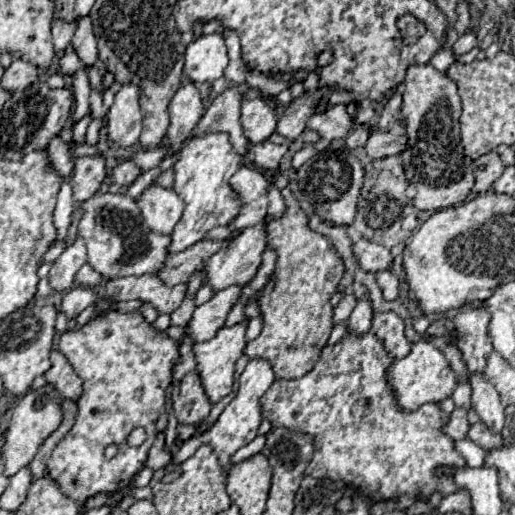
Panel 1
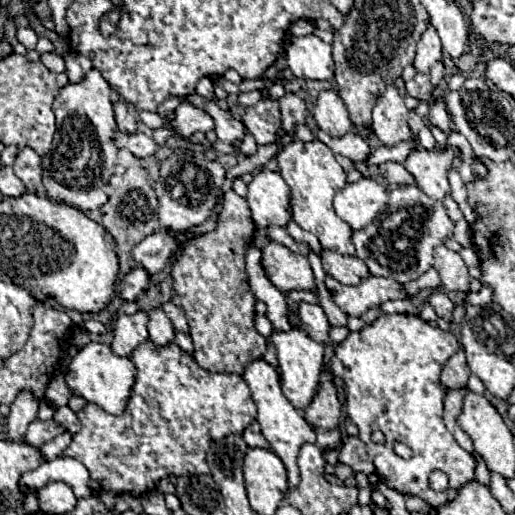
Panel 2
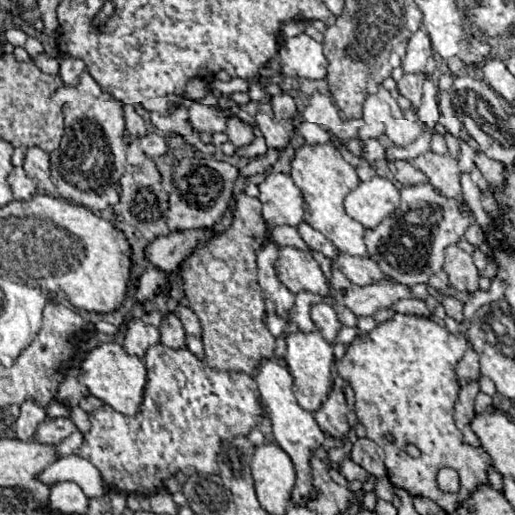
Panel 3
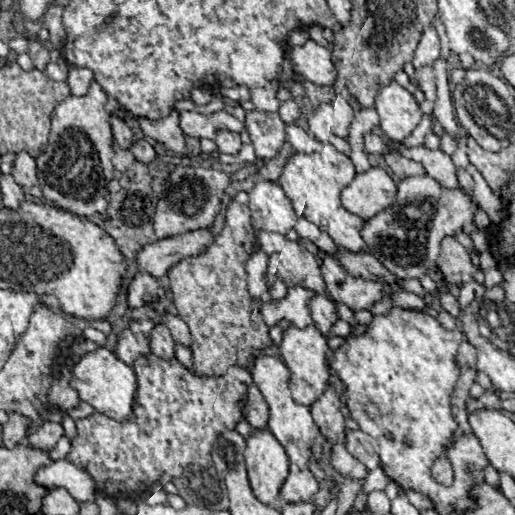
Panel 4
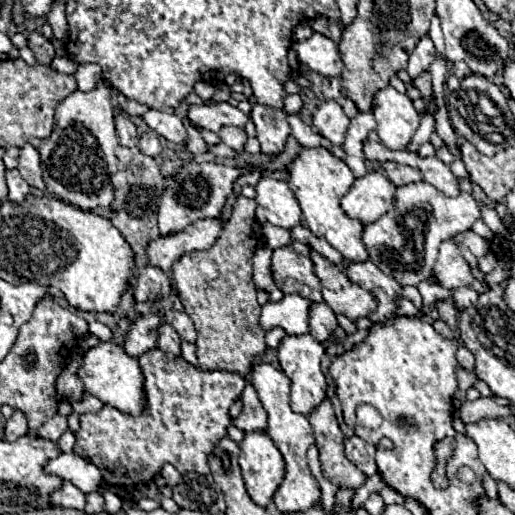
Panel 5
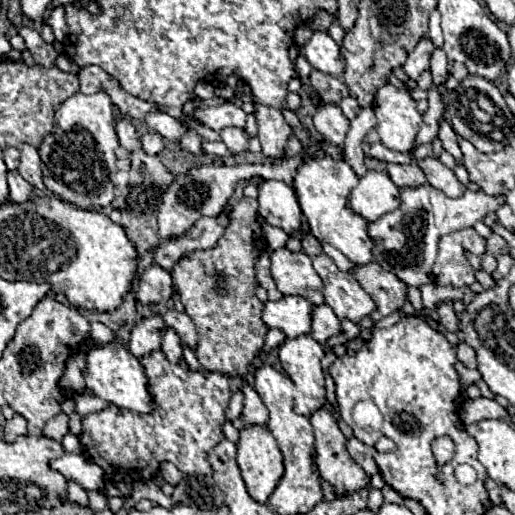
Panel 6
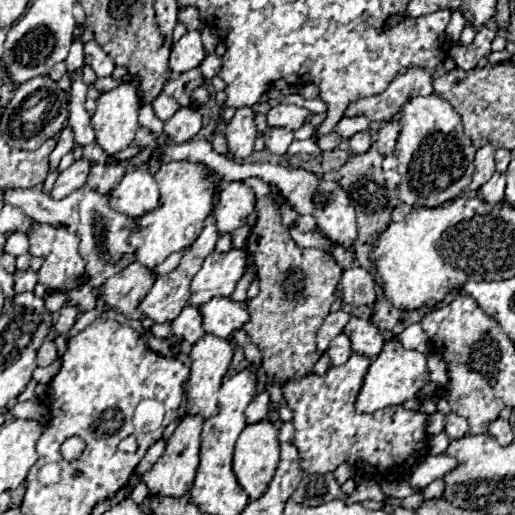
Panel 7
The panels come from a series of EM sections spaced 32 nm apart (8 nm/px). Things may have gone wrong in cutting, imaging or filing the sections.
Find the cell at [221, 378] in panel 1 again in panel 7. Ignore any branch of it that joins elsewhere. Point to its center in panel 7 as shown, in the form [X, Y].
[210, 357]

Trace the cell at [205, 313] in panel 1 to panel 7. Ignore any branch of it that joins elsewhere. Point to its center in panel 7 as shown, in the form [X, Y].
[187, 326]

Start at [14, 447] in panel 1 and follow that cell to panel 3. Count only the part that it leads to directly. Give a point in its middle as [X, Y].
[510, 453]

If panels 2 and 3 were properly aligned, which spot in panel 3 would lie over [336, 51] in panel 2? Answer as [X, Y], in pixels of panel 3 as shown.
[327, 51]

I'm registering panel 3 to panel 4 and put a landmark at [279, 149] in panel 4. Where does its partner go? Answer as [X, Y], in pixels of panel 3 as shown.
[292, 142]

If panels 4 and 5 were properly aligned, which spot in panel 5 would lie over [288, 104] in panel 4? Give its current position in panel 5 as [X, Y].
[292, 97]

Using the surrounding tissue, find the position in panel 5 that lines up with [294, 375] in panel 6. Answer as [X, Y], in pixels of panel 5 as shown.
[294, 375]

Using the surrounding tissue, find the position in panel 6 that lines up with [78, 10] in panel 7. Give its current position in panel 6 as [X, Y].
[436, 10]

